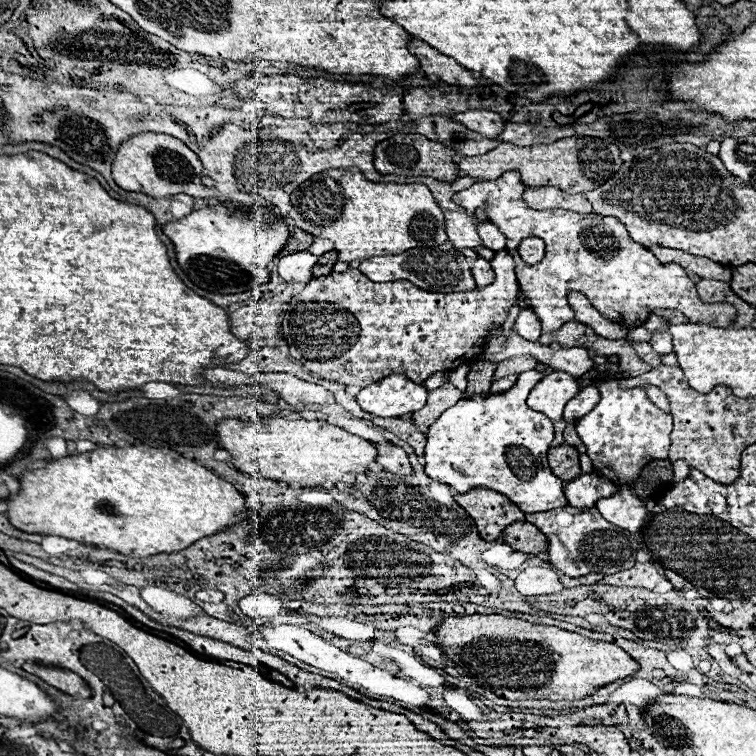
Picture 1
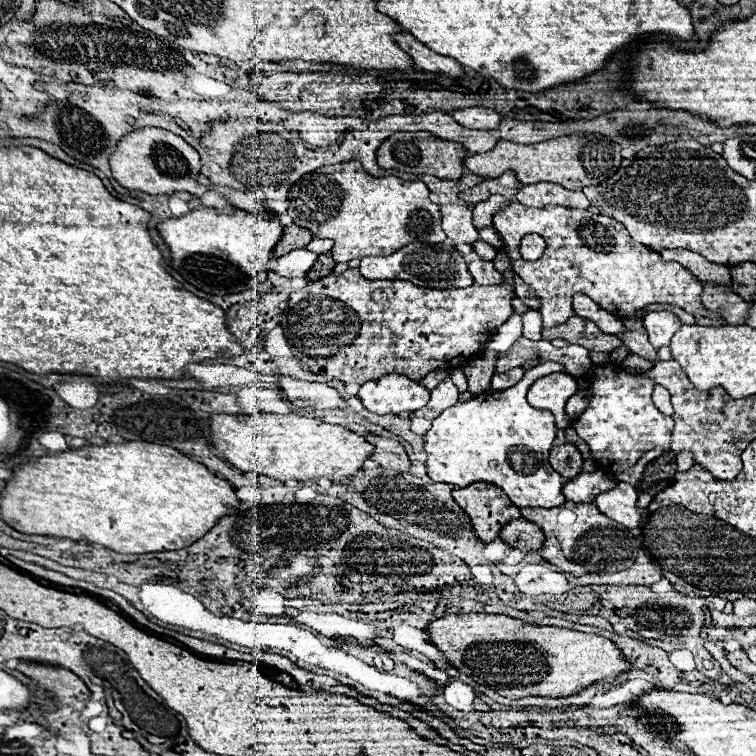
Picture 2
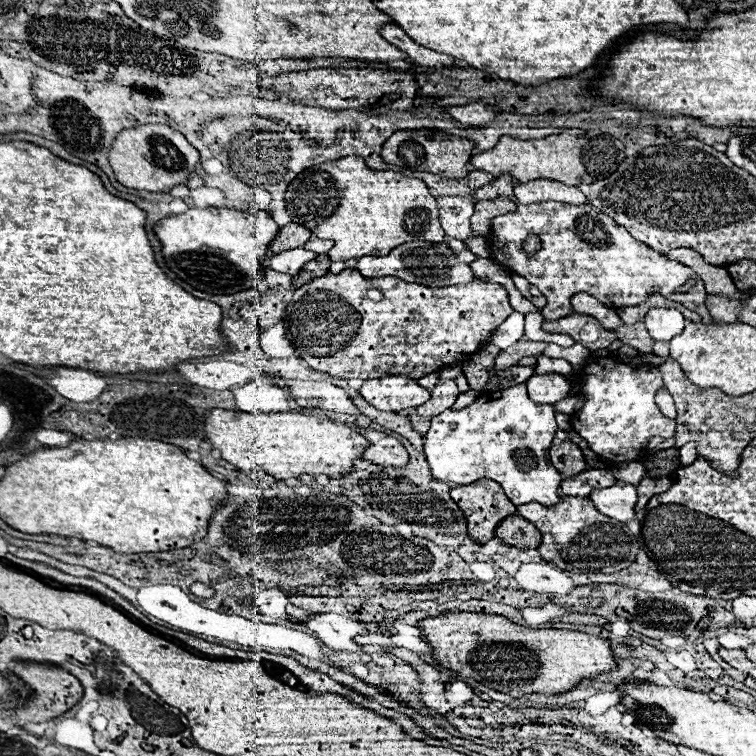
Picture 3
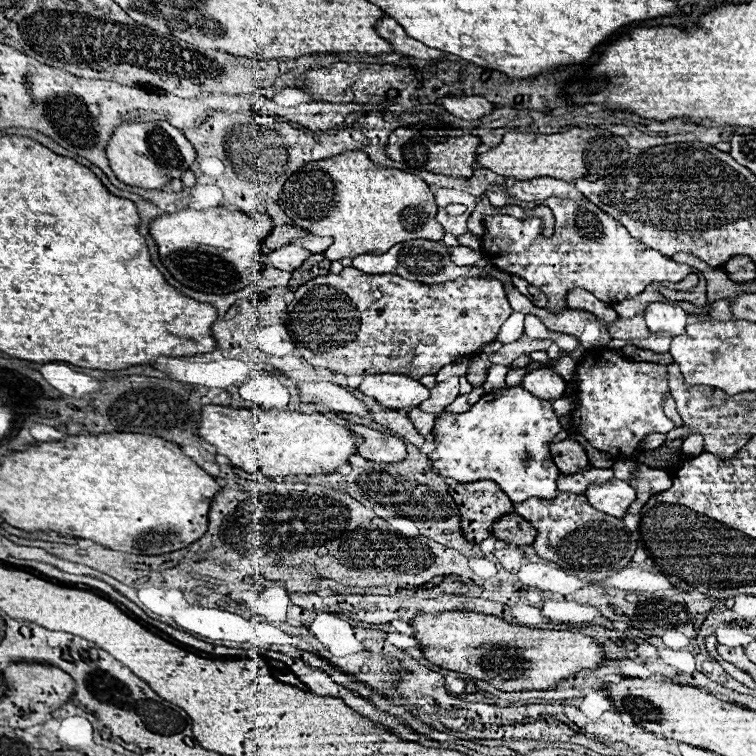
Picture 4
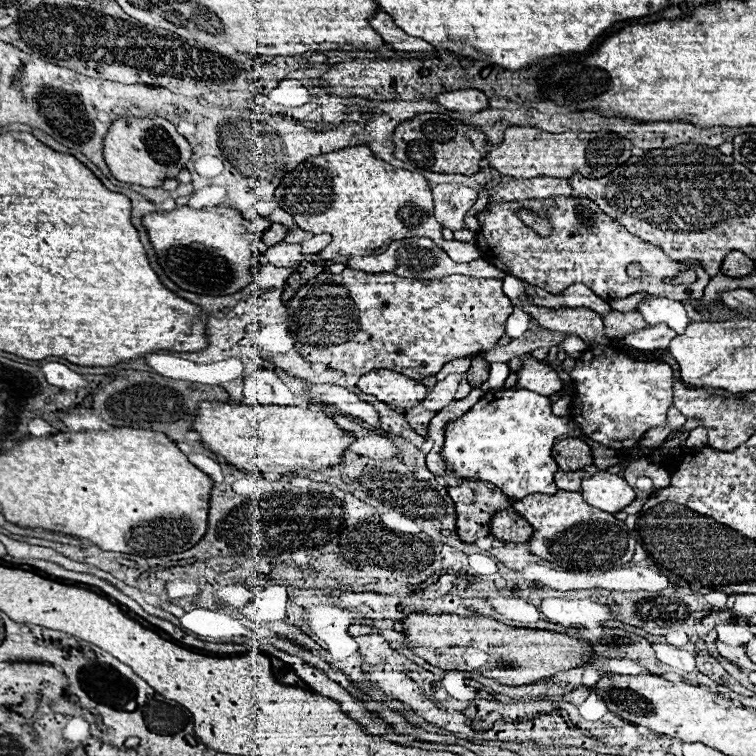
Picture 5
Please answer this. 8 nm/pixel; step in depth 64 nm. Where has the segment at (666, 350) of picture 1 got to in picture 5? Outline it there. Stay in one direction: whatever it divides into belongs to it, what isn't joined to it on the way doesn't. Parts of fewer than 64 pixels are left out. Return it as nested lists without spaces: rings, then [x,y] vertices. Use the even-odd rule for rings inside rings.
[[[648,296],[638,304],[638,312],[644,316],[644,320],[650,326],[656,324],[666,324],[674,332],[682,334],[688,326],[688,316],[682,306],[682,302],[670,300],[670,298],[660,298],[660,296]]]

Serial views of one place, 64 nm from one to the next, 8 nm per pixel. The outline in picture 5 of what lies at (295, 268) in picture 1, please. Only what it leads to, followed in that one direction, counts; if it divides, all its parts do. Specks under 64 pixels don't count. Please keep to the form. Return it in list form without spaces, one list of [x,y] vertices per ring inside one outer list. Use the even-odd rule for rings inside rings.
[[[276,244],[272,248],[268,248],[264,252],[266,262],[272,266],[280,266],[280,268],[290,268],[290,266],[298,266],[304,260],[302,254],[302,246],[300,244]]]

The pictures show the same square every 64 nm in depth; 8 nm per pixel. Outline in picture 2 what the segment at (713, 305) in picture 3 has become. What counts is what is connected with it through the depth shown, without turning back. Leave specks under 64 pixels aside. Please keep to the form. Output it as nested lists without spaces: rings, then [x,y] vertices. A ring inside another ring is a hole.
[[[704,284],[702,286],[702,304],[710,310],[718,310],[724,314],[728,324],[746,324],[750,304],[744,302],[738,294],[734,294],[728,286],[720,284]]]

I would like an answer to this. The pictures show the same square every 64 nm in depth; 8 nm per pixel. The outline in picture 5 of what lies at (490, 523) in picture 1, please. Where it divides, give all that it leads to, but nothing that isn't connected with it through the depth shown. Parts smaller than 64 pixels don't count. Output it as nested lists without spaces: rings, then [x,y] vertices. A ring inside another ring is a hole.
[[[462,480],[448,490],[456,504],[458,538],[464,542],[476,542],[490,534],[490,518],[512,506],[512,502],[494,484],[482,480]]]

